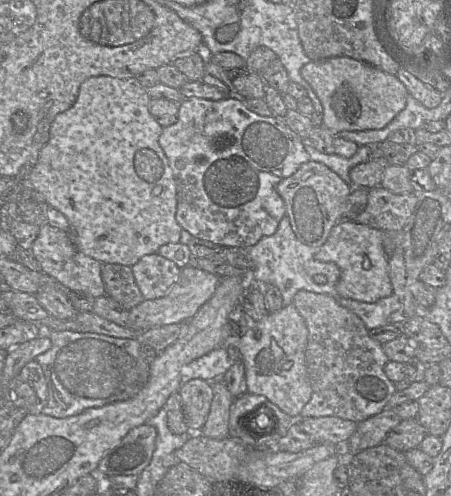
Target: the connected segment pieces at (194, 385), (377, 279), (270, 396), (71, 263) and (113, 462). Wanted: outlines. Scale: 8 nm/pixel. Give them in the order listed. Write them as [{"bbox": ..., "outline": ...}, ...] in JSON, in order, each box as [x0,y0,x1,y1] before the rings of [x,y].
[{"bbox":[178,379,213,432],"outline":[[[192,379],[178,389],[182,401],[185,423],[191,432],[200,432],[210,412],[213,399],[212,383]]]},{"bbox":[315,220,393,303],"outline":[[[342,220],[332,229],[325,244],[319,248],[315,259],[335,263],[340,269],[340,278],[336,285],[340,297],[372,303],[393,294],[383,233],[354,220]]]},{"bbox":[225,303,312,419],"outline":[[[293,303],[287,306],[283,306],[281,309],[268,313],[265,317],[263,317],[260,321],[256,323],[251,323],[249,325],[249,329],[246,333],[244,333],[242,336],[232,336],[230,335],[230,321],[229,321],[229,335],[226,339],[225,347],[228,346],[234,346],[236,347],[241,356],[241,361],[244,364],[245,367],[245,376],[246,376],[246,383],[247,383],[247,392],[251,394],[256,395],[262,395],[265,396],[268,401],[276,405],[280,410],[282,410],[284,413],[288,414],[294,419],[300,418],[300,413],[304,406],[309,402],[311,396],[312,396],[312,386],[308,377],[307,373],[307,367],[306,367],[306,359],[305,359],[305,352],[307,347],[307,339],[308,339],[308,329],[306,327],[305,321],[303,317],[299,314],[296,307]]]},{"bbox":[31,226,106,298],"outline":[[[40,226],[39,233],[31,248],[31,254],[42,272],[53,277],[70,291],[78,291],[94,298],[106,294],[101,276],[102,263],[82,253],[72,242],[68,232],[50,226]]]},{"bbox":[97,424,157,477],"outline":[[[149,424],[131,429],[106,452],[97,468],[107,477],[140,475],[149,465],[156,446],[157,431]]]}]

